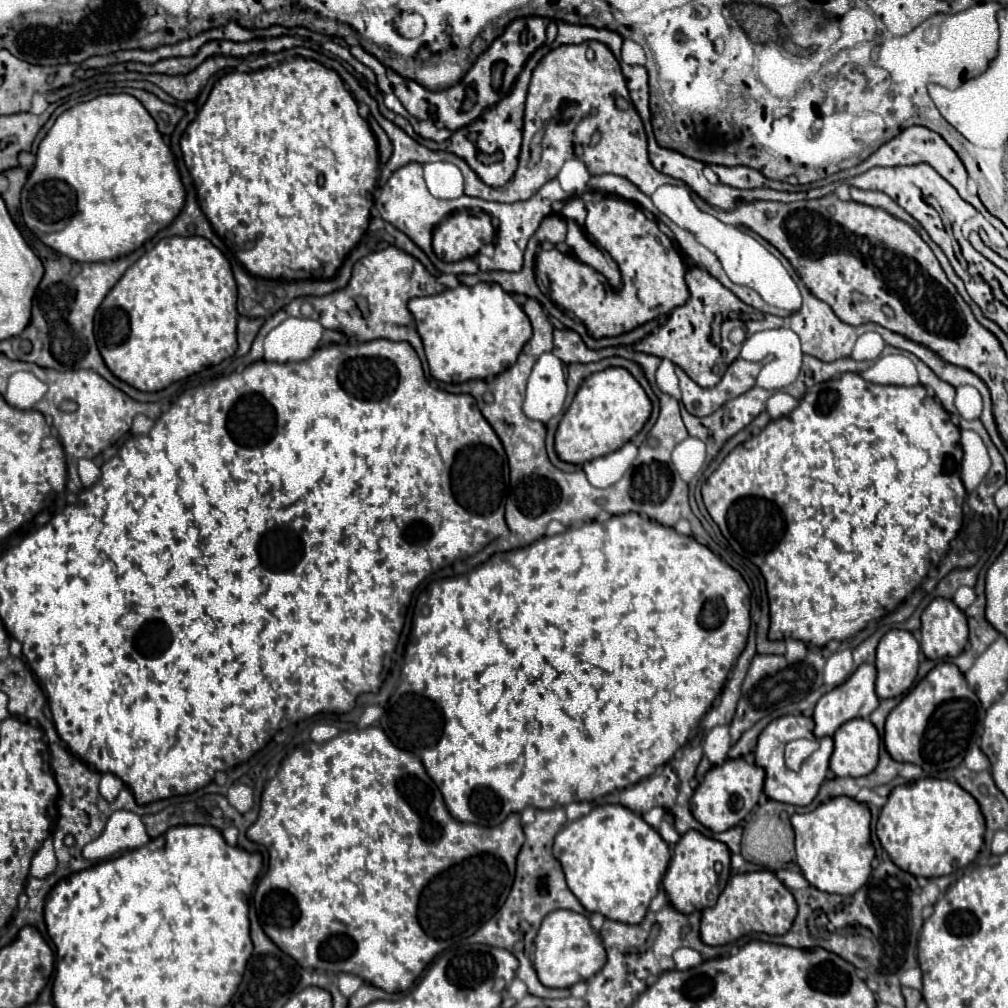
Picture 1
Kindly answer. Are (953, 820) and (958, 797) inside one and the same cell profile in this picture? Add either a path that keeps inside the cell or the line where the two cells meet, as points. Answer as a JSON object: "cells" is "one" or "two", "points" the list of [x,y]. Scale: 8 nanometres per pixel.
{"cells":"one","points":[[947,810]]}

